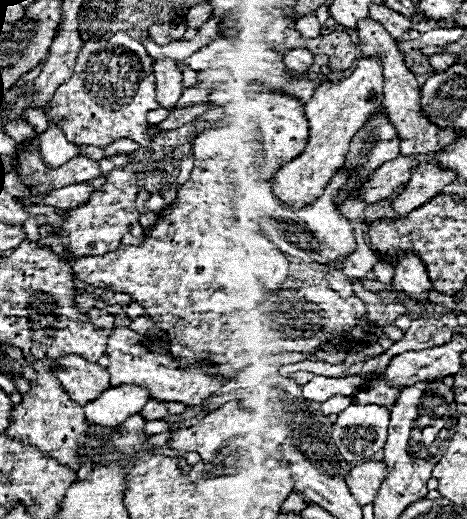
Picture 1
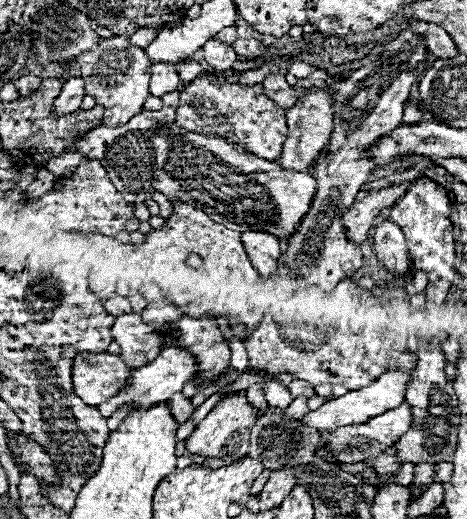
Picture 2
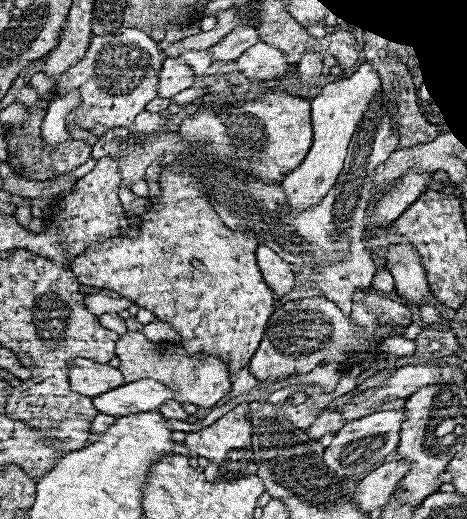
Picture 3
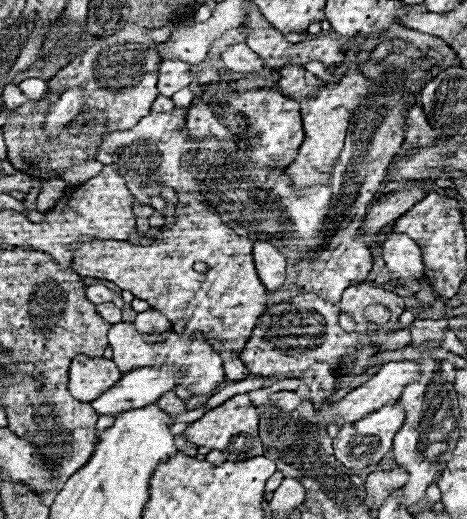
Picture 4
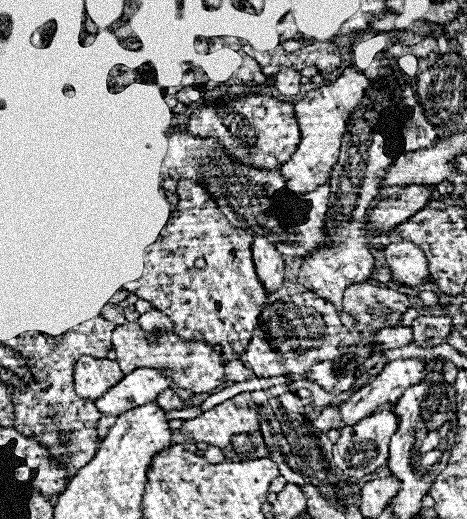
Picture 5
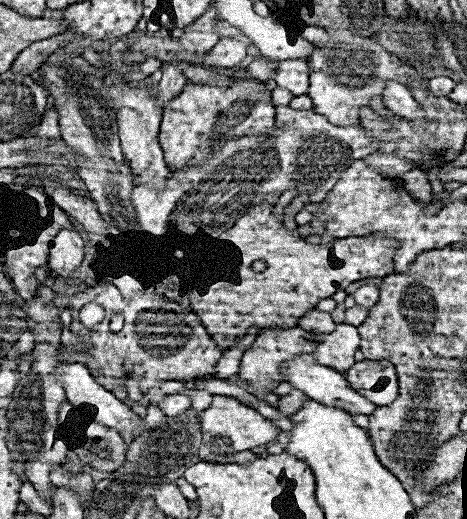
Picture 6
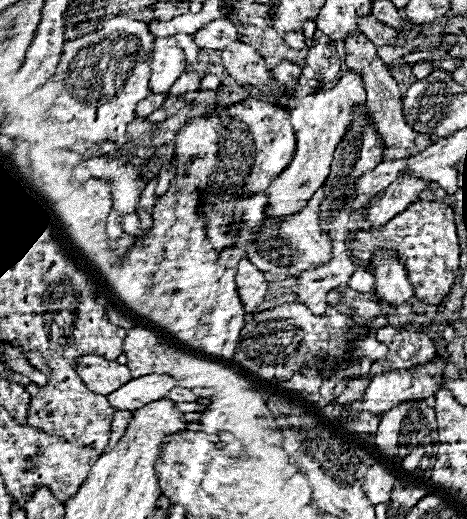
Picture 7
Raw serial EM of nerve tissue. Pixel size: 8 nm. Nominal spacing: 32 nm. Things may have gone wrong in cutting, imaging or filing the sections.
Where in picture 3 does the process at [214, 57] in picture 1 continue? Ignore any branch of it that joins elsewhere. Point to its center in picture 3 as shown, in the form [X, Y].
[233, 46]

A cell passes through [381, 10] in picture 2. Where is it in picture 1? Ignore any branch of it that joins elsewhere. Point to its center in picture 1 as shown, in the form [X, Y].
[353, 3]

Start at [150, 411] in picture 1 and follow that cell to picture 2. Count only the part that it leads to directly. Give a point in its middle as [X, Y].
[182, 410]

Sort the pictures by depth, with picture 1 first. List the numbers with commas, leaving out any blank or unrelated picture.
1, 7, 3, 5, 4, 6, 2

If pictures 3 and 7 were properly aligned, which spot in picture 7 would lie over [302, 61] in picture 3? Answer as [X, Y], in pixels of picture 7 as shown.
[279, 72]

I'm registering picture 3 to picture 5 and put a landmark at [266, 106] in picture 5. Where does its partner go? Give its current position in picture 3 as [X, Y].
[282, 104]

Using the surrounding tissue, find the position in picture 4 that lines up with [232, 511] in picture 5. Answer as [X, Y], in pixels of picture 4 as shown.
[231, 514]

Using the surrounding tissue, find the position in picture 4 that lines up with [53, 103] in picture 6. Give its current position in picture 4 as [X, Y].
[415, 101]

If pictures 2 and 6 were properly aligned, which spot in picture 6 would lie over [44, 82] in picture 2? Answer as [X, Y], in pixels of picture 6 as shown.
[427, 83]

